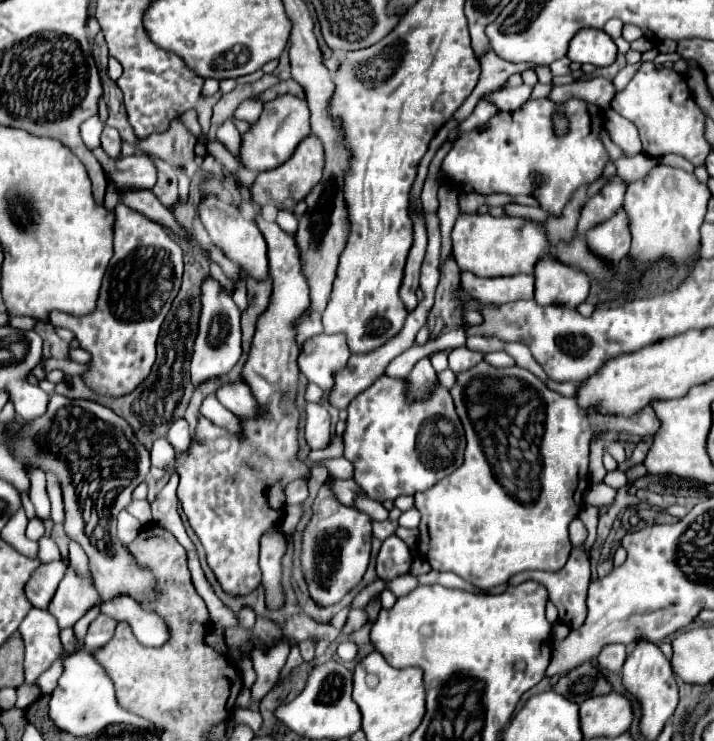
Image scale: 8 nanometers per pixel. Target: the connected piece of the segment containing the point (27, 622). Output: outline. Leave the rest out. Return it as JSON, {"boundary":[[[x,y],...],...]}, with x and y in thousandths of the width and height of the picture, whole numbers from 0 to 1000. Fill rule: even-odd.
{"boundary":[[[45,821],[36,829],[36,834],[28,842],[28,856],[36,869],[36,891],[34,891],[34,923],[25,928],[22,953],[36,955],[50,942],[56,942],[56,928],[50,926],[50,918],[84,885],[87,869],[76,831],[67,823],[56,821]]]}

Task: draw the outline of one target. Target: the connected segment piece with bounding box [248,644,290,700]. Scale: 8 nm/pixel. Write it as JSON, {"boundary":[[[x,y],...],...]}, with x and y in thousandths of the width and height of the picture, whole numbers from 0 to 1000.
{"boundary":[[[387,869],[387,872],[375,874],[373,880],[361,877],[361,872],[347,877],[353,899],[361,910],[359,923],[353,926],[353,942],[367,945],[367,939],[387,926],[387,920],[392,915],[392,904],[401,896],[403,880],[406,880],[406,874],[401,869]]]}

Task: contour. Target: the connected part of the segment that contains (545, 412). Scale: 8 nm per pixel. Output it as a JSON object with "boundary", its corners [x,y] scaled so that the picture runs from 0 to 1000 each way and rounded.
{"boundary":[[[653,467],[630,472],[627,483],[636,505],[655,497],[661,499],[661,505],[641,505],[639,518],[630,526],[639,556],[644,559],[653,580],[655,602],[650,626],[641,634],[619,650],[611,650],[605,659],[583,667],[583,686],[591,694],[588,750],[602,758],[608,769],[636,772],[672,794],[697,791],[734,769],[784,769],[801,742],[796,707],[815,688],[815,669],[824,659],[824,605],[829,594],[829,575],[824,564],[810,551],[807,537],[773,529],[759,513],[728,494],[692,497],[672,489],[678,475],[664,475]]]}

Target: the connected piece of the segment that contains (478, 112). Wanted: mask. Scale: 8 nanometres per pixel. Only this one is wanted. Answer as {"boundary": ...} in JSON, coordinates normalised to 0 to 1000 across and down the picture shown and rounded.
{"boundary":[[[672,135],[664,146],[664,151],[644,167],[641,173],[641,185],[647,184],[651,179],[655,179],[669,170],[678,170],[692,154],[697,154],[697,146],[681,135]]]}

